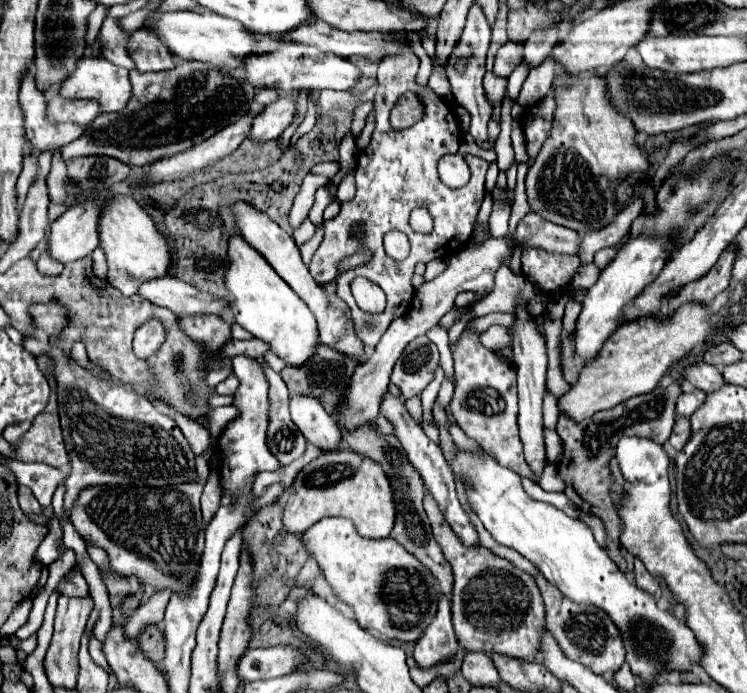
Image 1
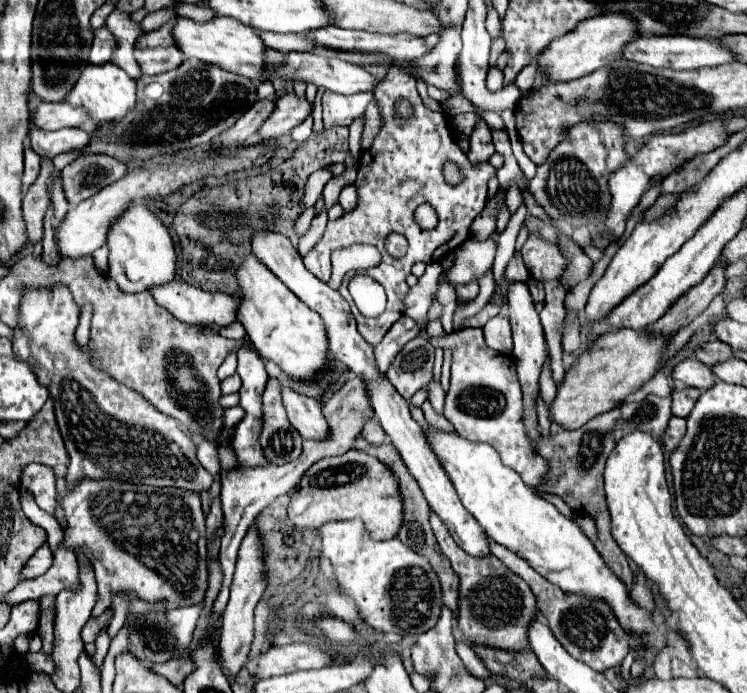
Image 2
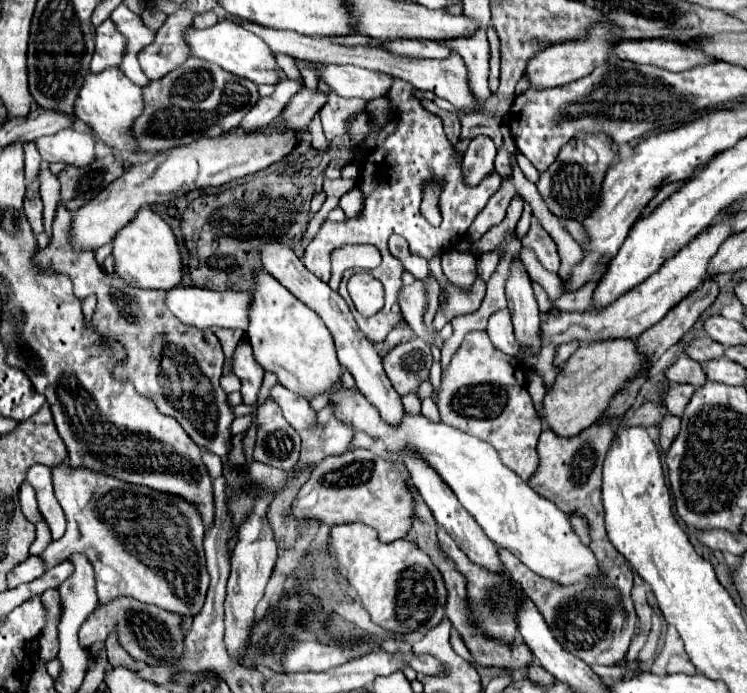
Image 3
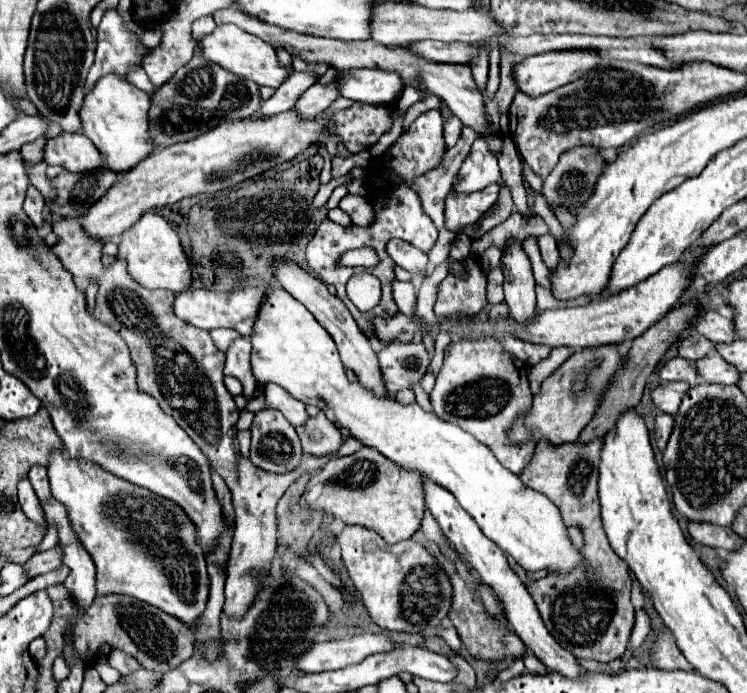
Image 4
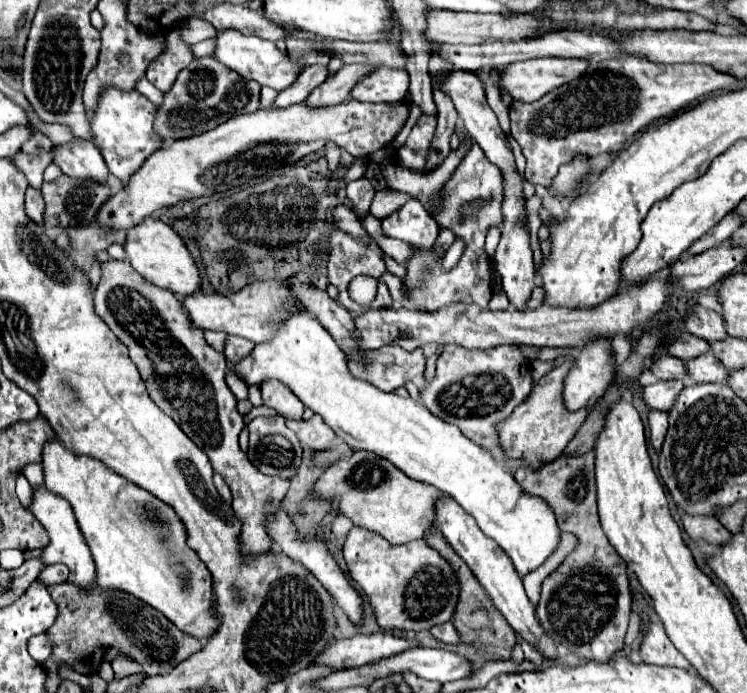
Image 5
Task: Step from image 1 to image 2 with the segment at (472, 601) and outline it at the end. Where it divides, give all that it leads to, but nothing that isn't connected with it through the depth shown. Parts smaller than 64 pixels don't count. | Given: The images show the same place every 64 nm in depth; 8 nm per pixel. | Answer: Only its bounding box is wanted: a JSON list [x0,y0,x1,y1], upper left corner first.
[430,510,540,652]

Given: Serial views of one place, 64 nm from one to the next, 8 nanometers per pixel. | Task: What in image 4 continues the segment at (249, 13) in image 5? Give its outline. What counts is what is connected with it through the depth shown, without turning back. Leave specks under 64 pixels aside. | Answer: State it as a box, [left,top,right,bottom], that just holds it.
[214,8,502,154]

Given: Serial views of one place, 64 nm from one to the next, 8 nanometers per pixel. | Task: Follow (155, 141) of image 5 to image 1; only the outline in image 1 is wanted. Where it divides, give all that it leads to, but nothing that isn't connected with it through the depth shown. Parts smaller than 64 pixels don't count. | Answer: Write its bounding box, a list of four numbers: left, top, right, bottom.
[60,56,132,112]

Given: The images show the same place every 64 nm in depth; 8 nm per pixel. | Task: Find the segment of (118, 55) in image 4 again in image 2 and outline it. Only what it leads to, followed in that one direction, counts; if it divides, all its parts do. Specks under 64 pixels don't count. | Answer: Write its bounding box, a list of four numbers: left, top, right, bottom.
[90,26,114,64]

